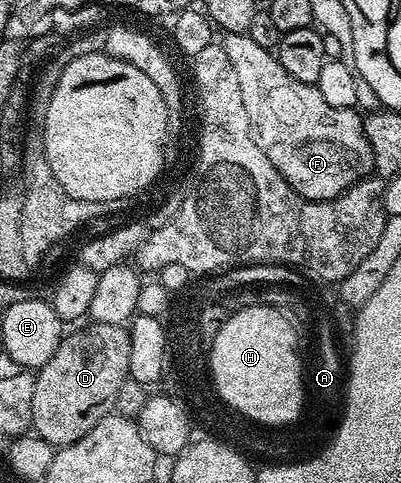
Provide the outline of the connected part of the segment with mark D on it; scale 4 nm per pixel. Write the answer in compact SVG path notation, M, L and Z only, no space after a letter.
M90 322L87 325L87 328L82 328L79 332L72 333L71 336L70 333L63 335L56 354L52 354L52 358L48 358L48 362L44 362L44 366L37 369L34 377L32 428L40 438L44 438L44 442L55 446L71 444L80 438L84 438L84 434L88 434L88 430L92 430L92 426L96 426L96 422L100 422L105 416L111 415L116 402L116 394L120 394L120 386L130 374L130 367L128 366L129 331L120 324Z

